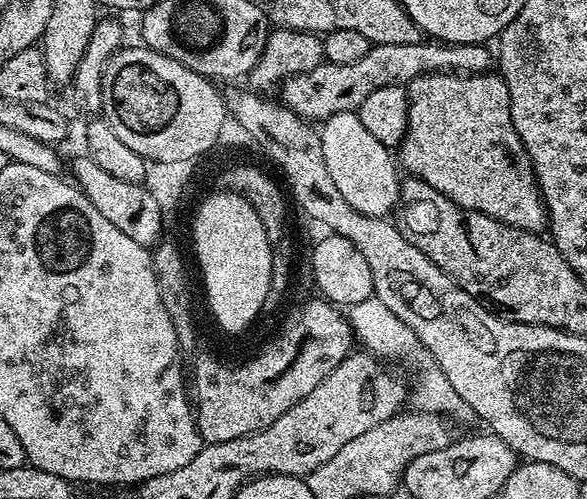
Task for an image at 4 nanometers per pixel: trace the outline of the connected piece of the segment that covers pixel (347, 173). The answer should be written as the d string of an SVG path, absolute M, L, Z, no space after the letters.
M354 111L336 113L333 117L323 120L319 133L326 169L329 170L338 193L364 216L389 216L399 204L402 182L389 148L367 132L359 114Z

